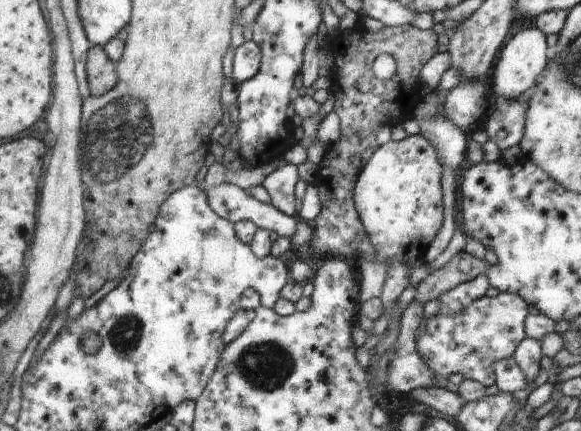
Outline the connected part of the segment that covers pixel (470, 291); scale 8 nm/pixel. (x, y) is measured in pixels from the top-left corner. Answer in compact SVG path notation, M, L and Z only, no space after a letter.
M477 275L473 280L461 283L454 289L444 292L439 297L439 311L451 316L457 315L474 300L485 296L489 287L487 275Z

